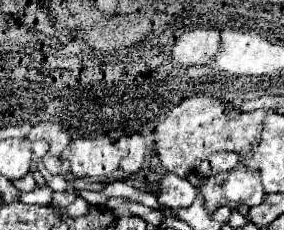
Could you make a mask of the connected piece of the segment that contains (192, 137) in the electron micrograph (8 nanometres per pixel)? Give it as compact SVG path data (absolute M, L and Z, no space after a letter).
M210 96L186 98L172 108L170 116L164 122L154 128L156 156L168 172L174 172L180 178L188 178L192 174L198 174L198 168L210 154L254 152L260 142L260 128L264 116L266 110L256 110L248 114L236 112L230 104L212 100Z

